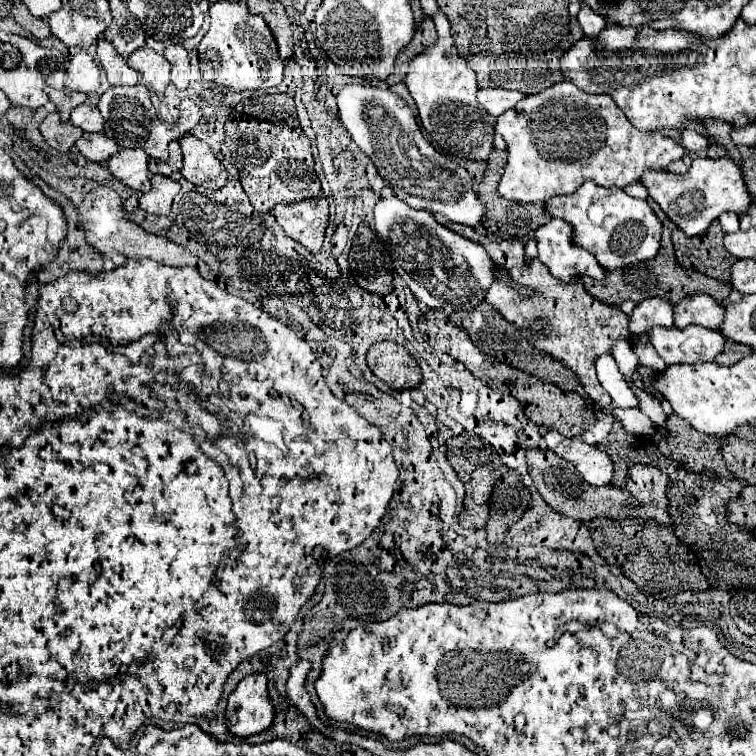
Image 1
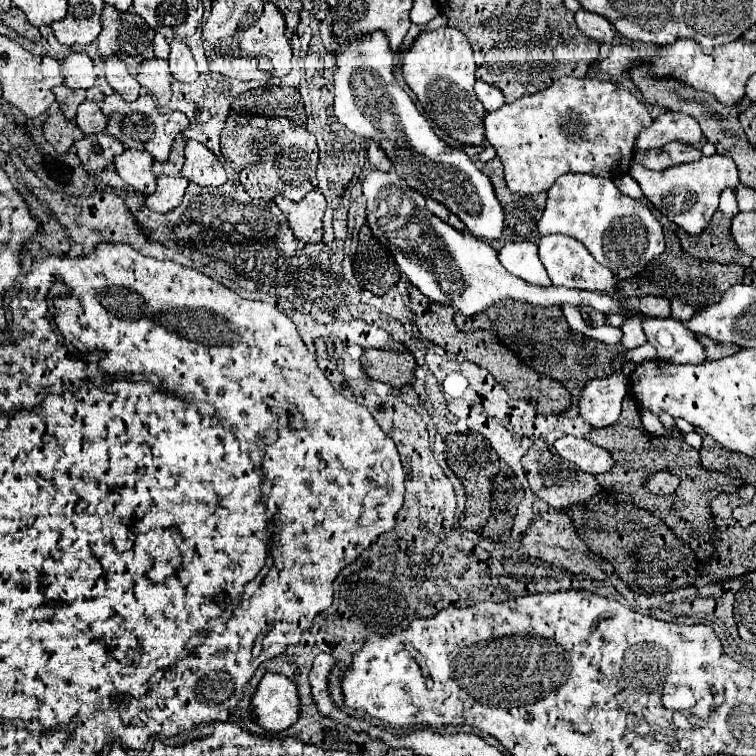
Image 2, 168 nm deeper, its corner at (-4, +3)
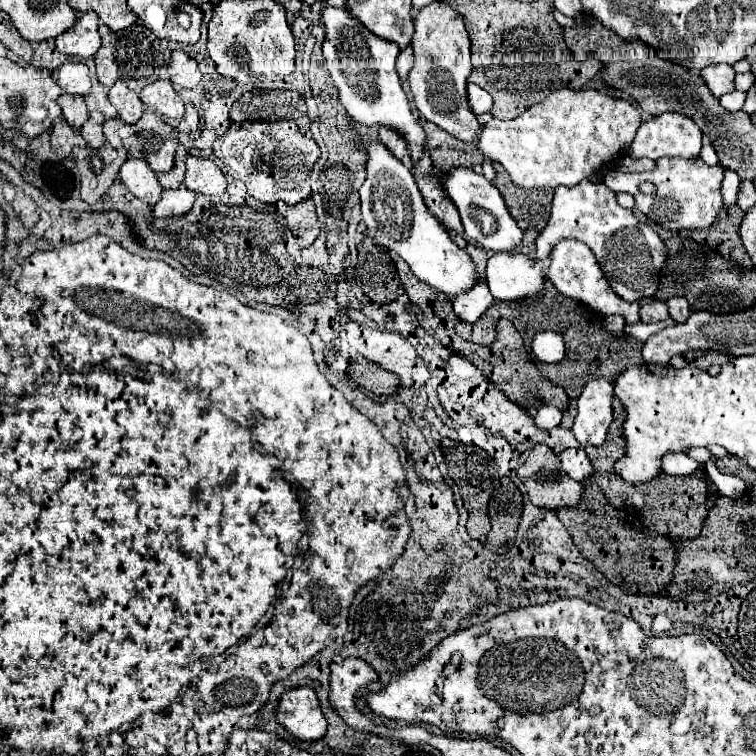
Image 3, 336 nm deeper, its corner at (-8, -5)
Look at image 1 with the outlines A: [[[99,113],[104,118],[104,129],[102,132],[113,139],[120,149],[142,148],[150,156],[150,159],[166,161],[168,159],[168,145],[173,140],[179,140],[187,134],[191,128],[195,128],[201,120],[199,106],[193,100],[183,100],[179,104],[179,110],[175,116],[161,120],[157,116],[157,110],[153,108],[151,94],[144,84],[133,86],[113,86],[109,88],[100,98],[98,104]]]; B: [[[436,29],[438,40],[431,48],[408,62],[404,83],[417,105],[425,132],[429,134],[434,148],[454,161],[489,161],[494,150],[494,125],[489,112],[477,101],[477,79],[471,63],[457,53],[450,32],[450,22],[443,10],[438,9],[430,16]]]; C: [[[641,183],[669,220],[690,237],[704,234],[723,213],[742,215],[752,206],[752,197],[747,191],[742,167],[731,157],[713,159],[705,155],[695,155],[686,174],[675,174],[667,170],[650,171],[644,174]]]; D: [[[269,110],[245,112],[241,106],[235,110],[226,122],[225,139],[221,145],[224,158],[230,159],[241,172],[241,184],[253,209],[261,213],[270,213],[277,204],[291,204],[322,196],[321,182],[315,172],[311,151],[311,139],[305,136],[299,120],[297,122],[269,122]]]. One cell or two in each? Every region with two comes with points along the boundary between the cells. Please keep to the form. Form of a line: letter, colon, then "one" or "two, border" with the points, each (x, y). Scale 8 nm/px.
A: one
B: one
C: one
D: one

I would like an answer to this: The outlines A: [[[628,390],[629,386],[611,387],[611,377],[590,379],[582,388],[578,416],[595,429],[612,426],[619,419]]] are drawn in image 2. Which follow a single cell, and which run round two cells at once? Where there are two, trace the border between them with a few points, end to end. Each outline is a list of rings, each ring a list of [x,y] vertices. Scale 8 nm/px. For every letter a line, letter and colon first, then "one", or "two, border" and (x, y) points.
A: one

